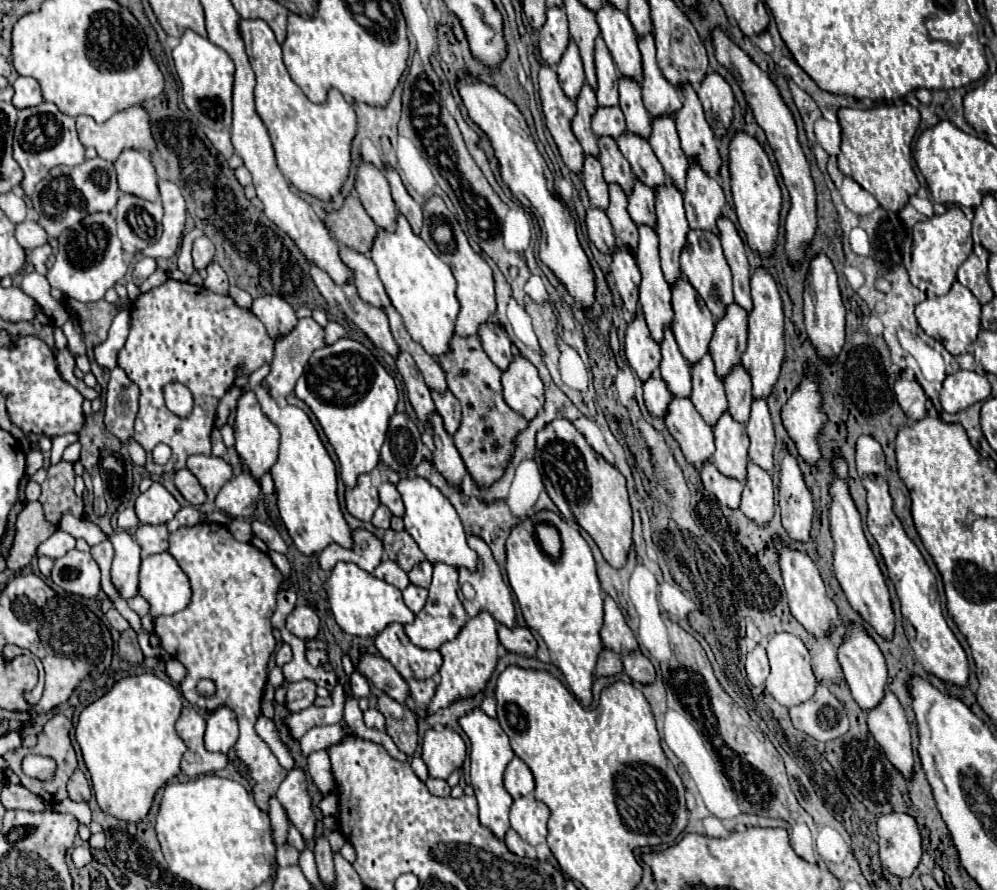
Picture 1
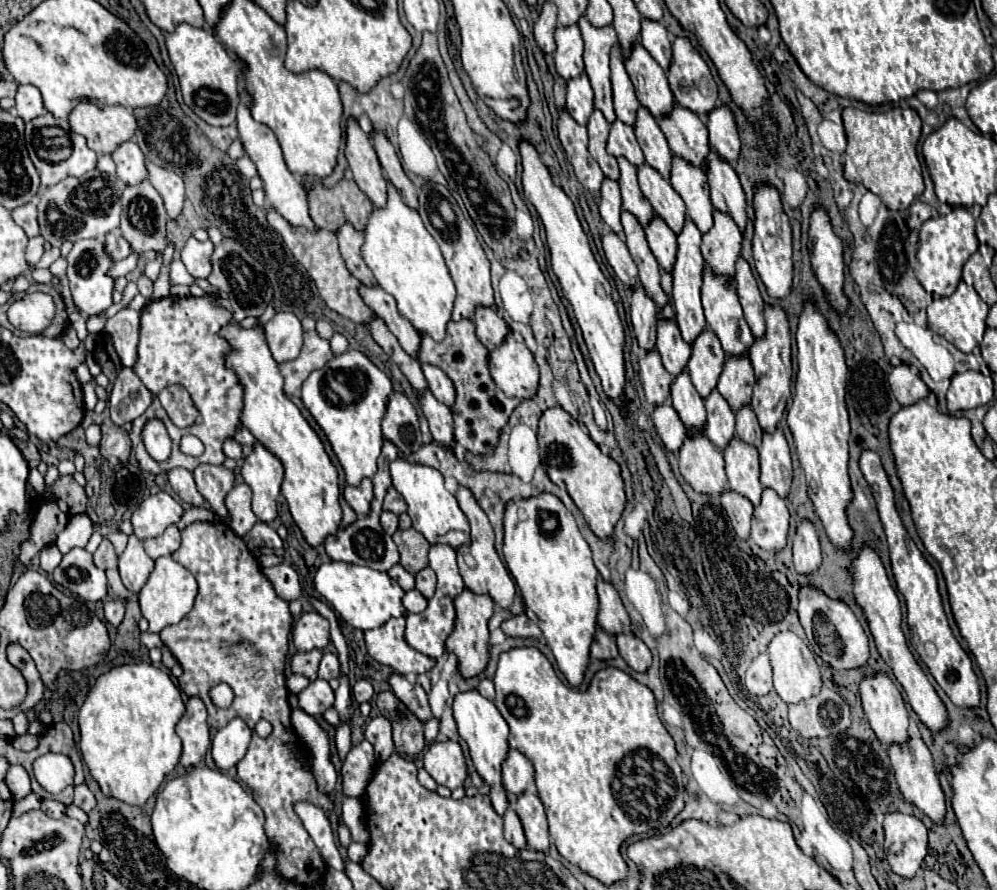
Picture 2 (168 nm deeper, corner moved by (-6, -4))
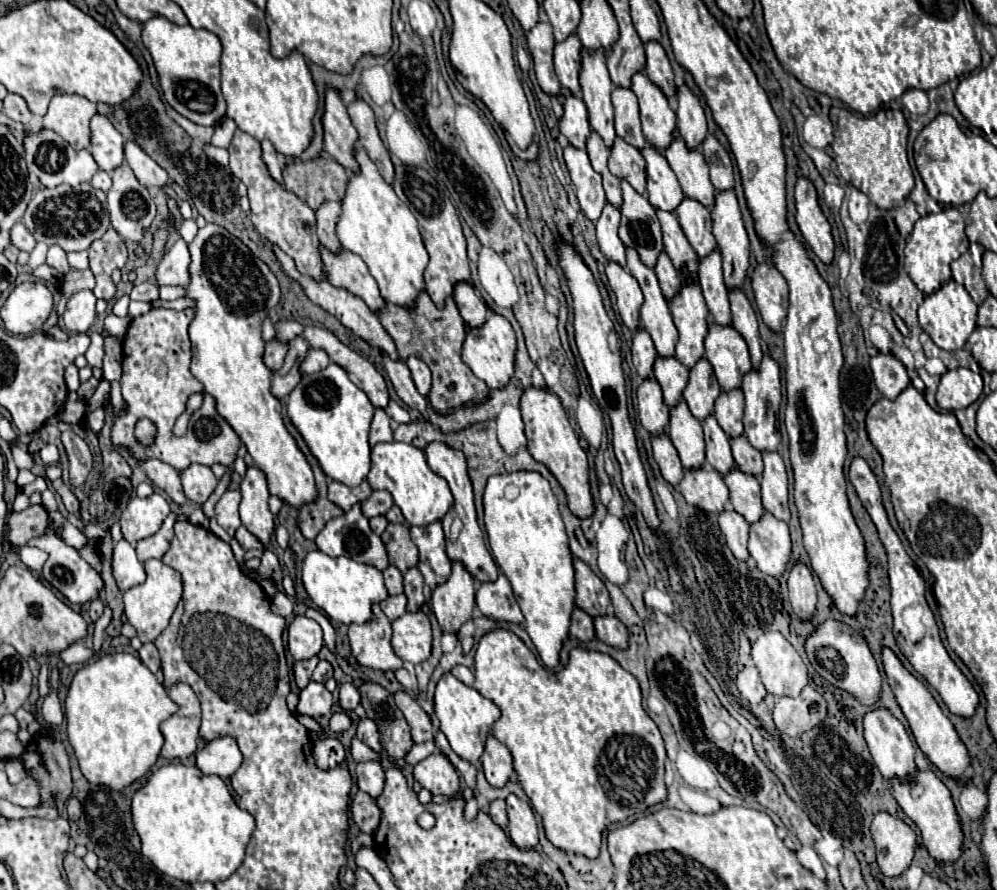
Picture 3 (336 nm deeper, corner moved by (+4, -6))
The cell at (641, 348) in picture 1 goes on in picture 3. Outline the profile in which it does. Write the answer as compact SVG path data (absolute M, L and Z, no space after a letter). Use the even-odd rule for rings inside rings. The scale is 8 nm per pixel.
M646 379L638 387L638 417L642 427L652 435L666 433L670 409L662 401L660 385L656 383L656 379Z

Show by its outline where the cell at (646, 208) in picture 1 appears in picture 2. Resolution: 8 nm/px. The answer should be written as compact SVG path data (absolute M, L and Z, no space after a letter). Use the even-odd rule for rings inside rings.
M658 215L654 217L654 221L650 221L650 225L646 225L644 233L660 267L672 271L676 257L676 233L670 233L670 227Z

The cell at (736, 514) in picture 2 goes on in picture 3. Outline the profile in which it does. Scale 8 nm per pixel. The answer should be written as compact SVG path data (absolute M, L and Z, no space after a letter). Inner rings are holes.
M726 509L722 515L718 515L720 529L726 537L726 543L732 551L732 555L740 561L748 561L748 529L750 525L742 515L738 515L734 509Z

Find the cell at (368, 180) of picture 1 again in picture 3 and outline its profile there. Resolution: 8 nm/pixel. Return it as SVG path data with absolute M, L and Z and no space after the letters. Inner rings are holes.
M326 87L322 127L324 127L324 151L348 171L356 171L358 167L354 159L354 143L358 141L358 131L350 121L346 105L340 101L338 93L330 87Z

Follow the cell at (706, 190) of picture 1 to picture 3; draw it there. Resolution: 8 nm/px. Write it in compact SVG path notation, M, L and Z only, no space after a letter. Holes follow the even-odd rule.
M712 251L708 257L700 259L698 263L698 275L700 275L700 289L706 299L706 305L710 309L710 315L714 323L728 327L732 325L732 313L728 303L728 291L722 279L722 257L720 251Z

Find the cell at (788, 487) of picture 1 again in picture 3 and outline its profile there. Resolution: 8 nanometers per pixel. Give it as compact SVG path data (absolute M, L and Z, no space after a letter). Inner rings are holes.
M796 565L790 571L788 577L788 589L790 589L790 603L792 609L796 613L796 617L800 621L812 621L814 613L816 613L816 587L814 587L814 579L812 573L806 565Z

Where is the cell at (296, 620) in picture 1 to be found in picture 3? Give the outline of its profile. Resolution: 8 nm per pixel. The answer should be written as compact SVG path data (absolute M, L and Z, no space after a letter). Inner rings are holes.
M304 615L294 617L288 627L288 649L294 659L310 659L320 653L322 645L322 627Z

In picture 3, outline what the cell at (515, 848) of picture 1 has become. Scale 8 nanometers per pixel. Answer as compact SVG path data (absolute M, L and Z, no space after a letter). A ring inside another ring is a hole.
M496 799L490 803L490 817L496 825L500 825L502 829L506 829L508 825L508 815L506 815L506 803L504 799Z

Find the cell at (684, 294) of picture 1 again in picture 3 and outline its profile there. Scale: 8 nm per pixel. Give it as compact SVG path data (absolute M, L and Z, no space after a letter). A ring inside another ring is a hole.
M700 359L690 369L690 381L684 391L684 401L700 423L714 413L714 401L720 397L720 393L722 389L712 375L712 365L706 359Z

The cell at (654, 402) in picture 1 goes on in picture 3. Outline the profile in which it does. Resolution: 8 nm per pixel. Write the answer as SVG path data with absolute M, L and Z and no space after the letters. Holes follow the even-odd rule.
M656 435L656 437L652 437L652 449L654 449L654 459L660 467L662 477L672 487L678 487L680 479L684 477L684 467L680 463L680 457L678 457L672 441L666 435Z

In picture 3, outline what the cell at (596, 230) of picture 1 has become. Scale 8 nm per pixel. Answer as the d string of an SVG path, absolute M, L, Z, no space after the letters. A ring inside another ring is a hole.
M616 263L606 265L606 275L608 275L610 287L614 289L614 293L618 297L620 317L622 317L624 325L634 333L640 327L640 303L644 303L640 285L628 271L624 271Z

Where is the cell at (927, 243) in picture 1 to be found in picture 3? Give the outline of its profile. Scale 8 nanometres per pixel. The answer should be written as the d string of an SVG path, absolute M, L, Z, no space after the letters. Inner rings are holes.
M948 207L948 209L942 209L940 213L930 213L916 221L908 237L908 243L904 249L906 273L924 295L930 295L952 279L950 263L958 259L966 249L968 249L968 237L964 233L962 211L956 207Z

